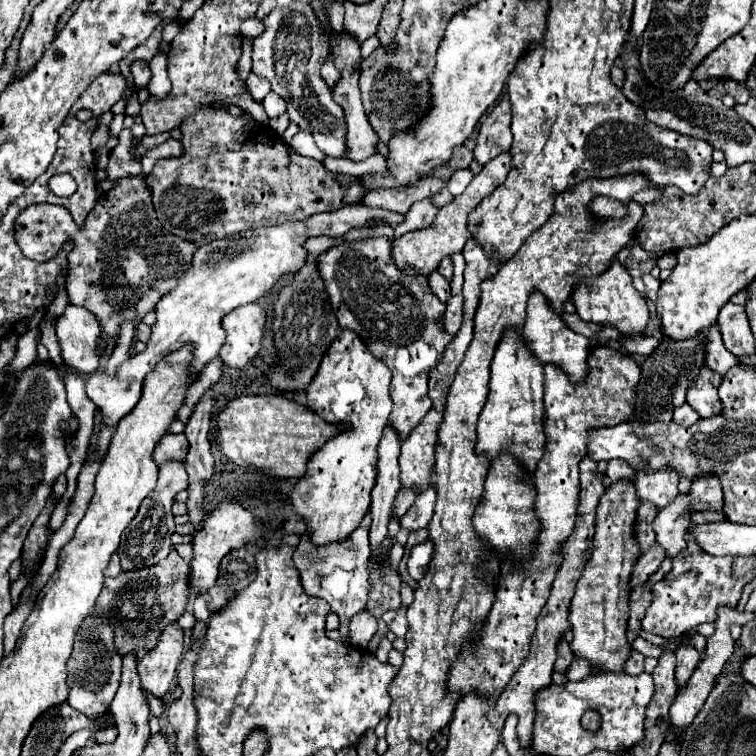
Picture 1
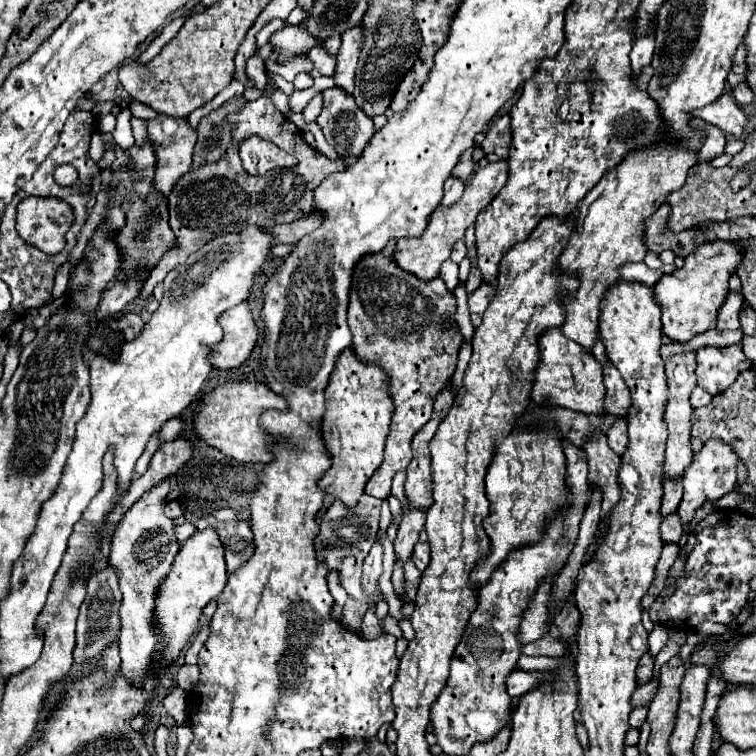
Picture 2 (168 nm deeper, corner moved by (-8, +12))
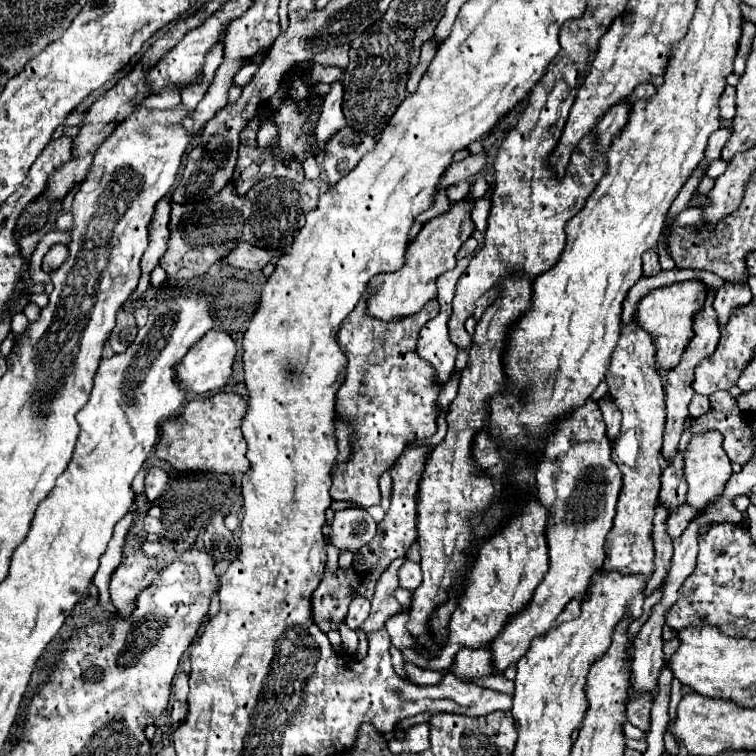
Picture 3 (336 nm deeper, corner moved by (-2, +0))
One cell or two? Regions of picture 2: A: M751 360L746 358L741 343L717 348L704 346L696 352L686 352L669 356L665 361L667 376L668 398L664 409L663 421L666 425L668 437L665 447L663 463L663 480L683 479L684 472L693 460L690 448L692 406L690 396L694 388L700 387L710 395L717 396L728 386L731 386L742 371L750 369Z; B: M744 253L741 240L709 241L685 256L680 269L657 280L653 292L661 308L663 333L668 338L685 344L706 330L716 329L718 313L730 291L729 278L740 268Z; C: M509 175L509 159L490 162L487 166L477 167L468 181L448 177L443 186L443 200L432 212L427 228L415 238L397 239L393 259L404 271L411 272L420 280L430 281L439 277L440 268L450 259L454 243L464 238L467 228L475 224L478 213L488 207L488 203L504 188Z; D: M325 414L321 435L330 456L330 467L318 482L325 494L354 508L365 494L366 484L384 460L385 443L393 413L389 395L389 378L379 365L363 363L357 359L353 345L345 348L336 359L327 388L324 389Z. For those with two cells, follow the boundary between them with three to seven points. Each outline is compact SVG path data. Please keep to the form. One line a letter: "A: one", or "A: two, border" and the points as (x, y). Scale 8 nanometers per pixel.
A: two, border (695, 352), (696, 364), (694, 372), (697, 386)
B: one
C: two, border (465, 181), (461, 196), (449, 205), (439, 206)
D: one

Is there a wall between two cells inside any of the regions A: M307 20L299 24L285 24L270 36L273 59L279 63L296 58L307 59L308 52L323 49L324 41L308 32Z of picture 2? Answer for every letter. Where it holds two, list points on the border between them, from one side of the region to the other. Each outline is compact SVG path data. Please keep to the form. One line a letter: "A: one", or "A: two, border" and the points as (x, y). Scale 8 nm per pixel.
A: one

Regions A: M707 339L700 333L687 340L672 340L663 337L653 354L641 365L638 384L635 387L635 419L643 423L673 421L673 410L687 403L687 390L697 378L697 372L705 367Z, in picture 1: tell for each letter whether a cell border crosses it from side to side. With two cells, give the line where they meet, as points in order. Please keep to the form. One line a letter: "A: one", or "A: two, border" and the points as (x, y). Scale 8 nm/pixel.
A: one

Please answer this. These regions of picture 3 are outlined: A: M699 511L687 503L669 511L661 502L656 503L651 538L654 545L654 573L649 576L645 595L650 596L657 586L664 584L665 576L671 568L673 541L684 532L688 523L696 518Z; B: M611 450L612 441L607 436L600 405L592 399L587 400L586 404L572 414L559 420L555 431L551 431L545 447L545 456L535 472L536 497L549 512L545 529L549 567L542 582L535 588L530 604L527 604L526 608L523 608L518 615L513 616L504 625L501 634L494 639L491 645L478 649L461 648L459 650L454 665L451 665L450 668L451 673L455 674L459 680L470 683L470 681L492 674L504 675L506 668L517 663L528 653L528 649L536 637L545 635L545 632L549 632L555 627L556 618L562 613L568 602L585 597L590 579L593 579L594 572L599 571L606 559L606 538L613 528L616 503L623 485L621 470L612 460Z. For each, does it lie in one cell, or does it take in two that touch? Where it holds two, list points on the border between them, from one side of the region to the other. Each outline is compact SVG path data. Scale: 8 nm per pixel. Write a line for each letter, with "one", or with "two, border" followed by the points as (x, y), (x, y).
A: two, border (671, 511), (665, 521), (665, 525), (667, 534), (673, 540)
B: two, border (491, 645), (491, 668), (493, 673)

